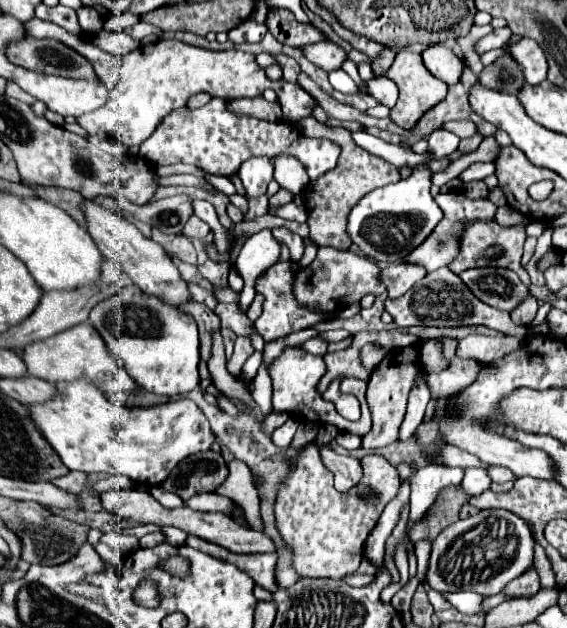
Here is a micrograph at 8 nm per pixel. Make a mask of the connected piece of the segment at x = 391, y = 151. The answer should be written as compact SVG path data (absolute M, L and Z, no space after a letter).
M365 131L351 133L351 137L353 137L353 141L355 141L359 147L371 151L373 155L385 157L387 161L391 161L391 163L393 163L395 167L399 167L399 169L401 169L401 167L415 167L417 163L423 161L423 155L413 153L409 147L387 143L387 141L379 139L379 137L373 137L373 135L365 133Z

